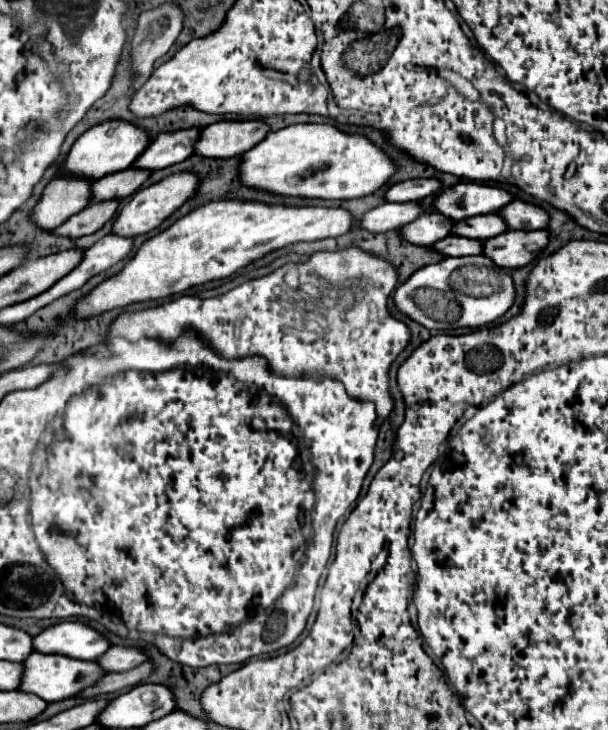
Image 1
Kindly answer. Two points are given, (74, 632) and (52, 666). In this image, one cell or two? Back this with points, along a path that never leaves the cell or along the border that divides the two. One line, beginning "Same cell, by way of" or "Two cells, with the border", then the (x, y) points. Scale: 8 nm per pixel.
Two cells, with the border (31, 651), (34, 652), (34, 654), (64, 656), (64, 658), (81, 660), (82, 662), (89, 662), (90, 660), (94, 661)

